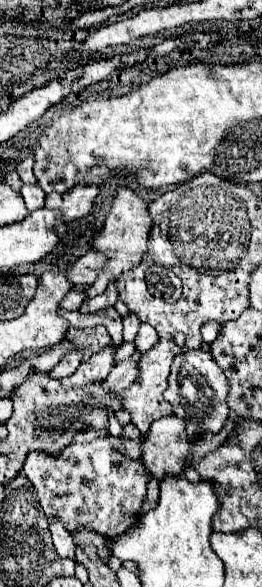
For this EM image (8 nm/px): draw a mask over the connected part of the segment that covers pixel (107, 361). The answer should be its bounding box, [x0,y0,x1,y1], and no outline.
[62,343,118,389]

